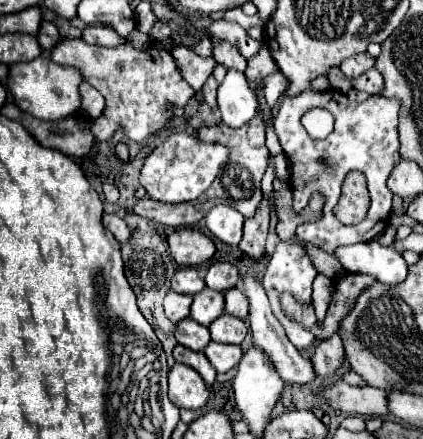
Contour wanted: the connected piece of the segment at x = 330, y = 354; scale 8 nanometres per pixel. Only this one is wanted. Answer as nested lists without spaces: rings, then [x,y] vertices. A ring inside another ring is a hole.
[[[331,335],[331,339],[321,341],[315,349],[313,349],[313,365],[319,377],[331,377],[337,373],[337,369],[343,365],[345,361],[345,349],[341,343],[339,335]]]

